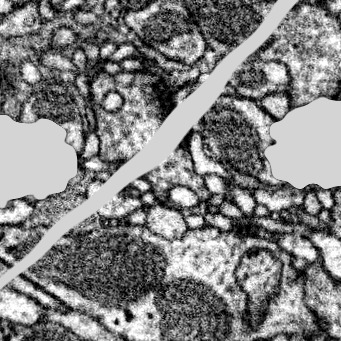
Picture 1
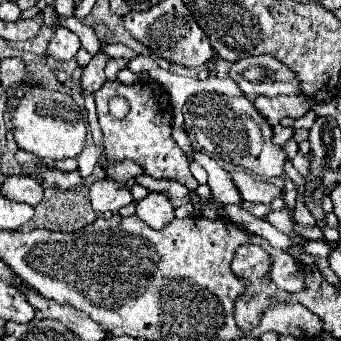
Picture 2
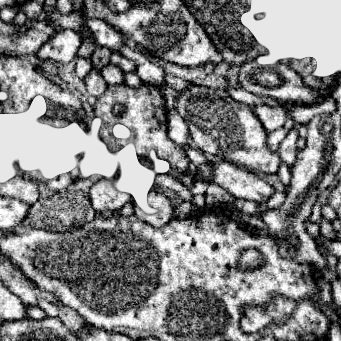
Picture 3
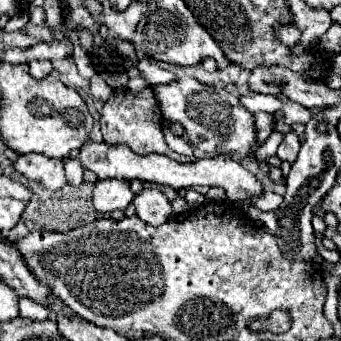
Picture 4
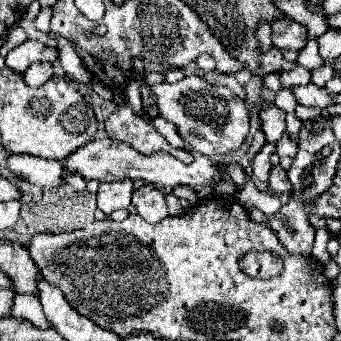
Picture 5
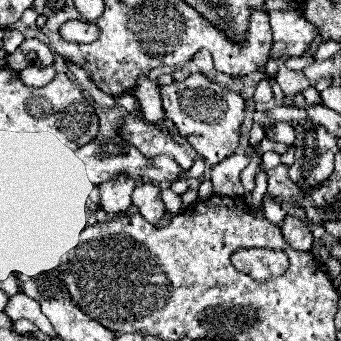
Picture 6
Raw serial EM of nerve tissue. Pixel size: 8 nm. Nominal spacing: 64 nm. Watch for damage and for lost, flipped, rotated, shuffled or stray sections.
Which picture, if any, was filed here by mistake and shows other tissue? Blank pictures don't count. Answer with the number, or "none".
none

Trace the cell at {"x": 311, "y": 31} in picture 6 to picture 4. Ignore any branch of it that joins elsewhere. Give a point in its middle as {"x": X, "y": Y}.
{"x": 291, "y": 34}

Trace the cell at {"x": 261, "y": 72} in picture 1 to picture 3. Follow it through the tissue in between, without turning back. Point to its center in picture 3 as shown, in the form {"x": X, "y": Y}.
{"x": 265, "y": 77}

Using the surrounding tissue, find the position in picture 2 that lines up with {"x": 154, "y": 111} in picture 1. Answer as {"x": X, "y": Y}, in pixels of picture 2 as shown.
{"x": 161, "y": 117}

